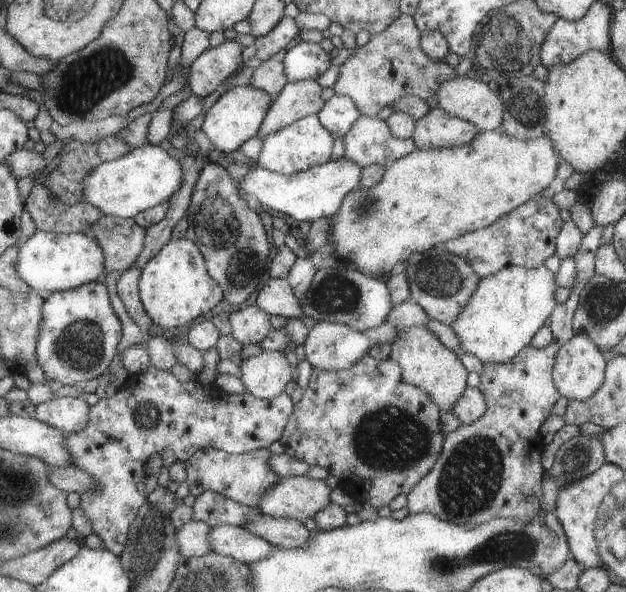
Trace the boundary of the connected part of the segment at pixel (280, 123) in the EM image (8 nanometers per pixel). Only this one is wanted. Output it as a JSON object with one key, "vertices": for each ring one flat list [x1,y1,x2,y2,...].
{"vertices":[[316,78,286,82,272,101,256,136,263,141,275,130,291,125,291,122,299,121,299,118,318,115,318,111,325,105,321,98,322,89]]}

